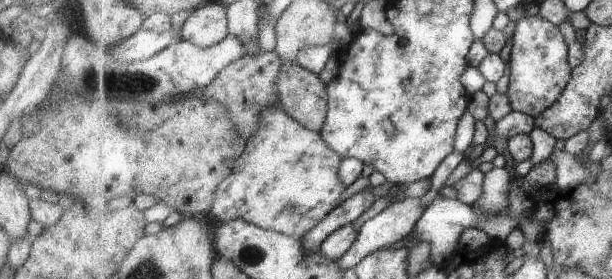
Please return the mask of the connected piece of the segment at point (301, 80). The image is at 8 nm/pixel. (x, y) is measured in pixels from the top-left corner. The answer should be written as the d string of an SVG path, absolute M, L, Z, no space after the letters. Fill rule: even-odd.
M285 61L278 87L283 108L308 129L322 132L329 114L329 89L320 75L297 61Z

